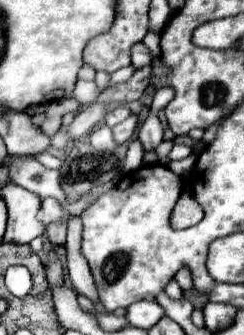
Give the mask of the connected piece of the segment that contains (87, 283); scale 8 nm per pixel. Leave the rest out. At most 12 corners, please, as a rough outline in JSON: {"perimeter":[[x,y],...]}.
{"perimeter":[[80,217],[68,223],[66,259],[72,285],[98,303],[96,285],[82,255]]}

